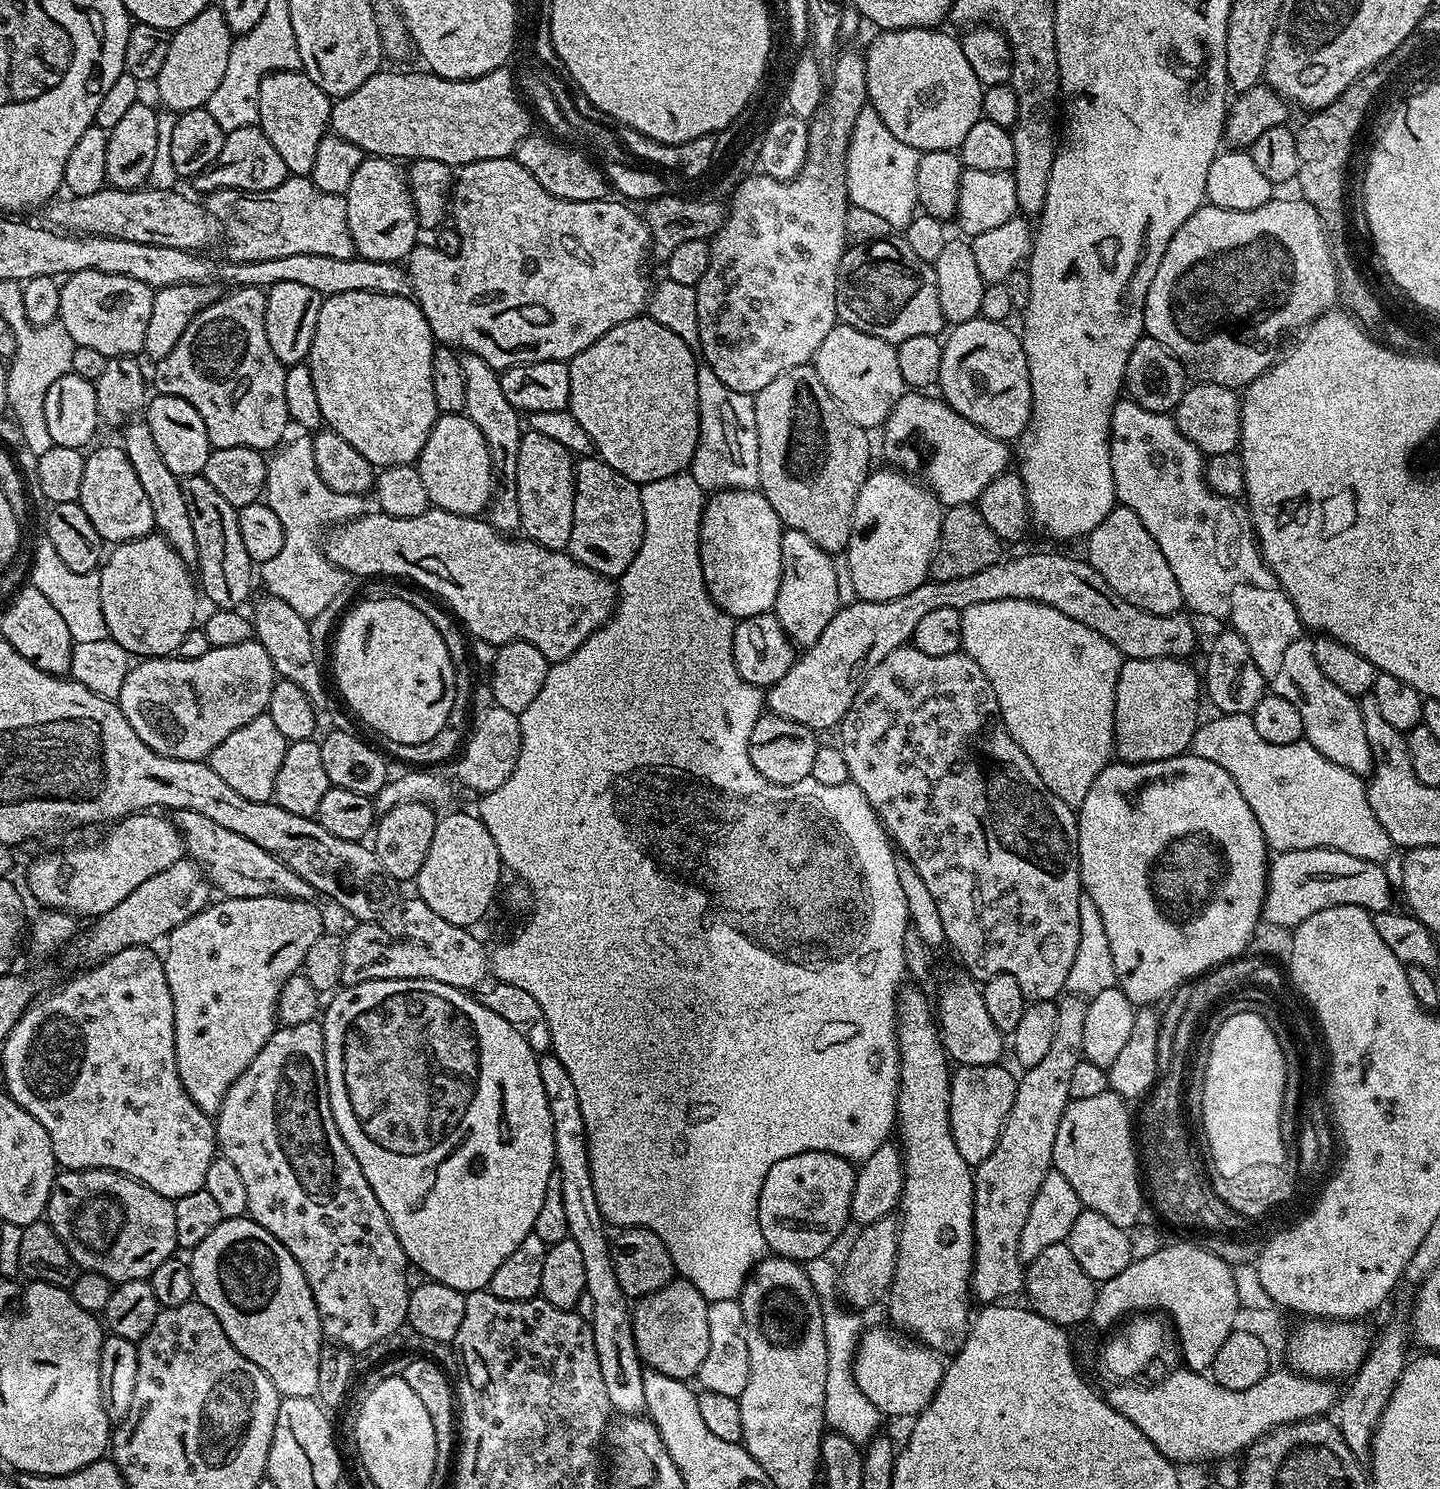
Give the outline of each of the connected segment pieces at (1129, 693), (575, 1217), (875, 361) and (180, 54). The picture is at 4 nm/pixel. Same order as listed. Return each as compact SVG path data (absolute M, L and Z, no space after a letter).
M1175 656L1125 659L1120 665L1116 701L1114 702L1114 752L1125 764L1149 764L1183 756L1189 751L1192 735L1198 727L1196 715L1200 712L1202 680L1196 677L1189 661Z
M555 1054L539 1057L538 1074L550 1102L550 1118L554 1122L555 1175L562 1178L562 1206L566 1210L568 1235L578 1242L582 1254L582 1266L586 1269L586 1300L592 1303L590 1323L594 1334L594 1350L598 1350L598 1366L602 1369L602 1382L606 1382L606 1394L613 1409L620 1414L640 1414L645 1411L645 1365L640 1359L630 1315L630 1300L618 1286L618 1274L614 1274L610 1236L604 1233L606 1221L600 1212L598 1198L594 1194L594 1182L588 1161L588 1134L582 1118L582 1106L574 1094L574 1082L566 1074L566 1066Z
M837 323L836 327L826 334L822 346L818 346L814 367L822 386L838 402L838 406L858 427L865 430L879 429L887 420L890 410L902 399L906 385L902 378L902 370L898 370L898 354L895 347L882 338L874 338L874 334L866 334L862 330L854 330L854 326Z
M219 6L202 10L202 14L190 18L186 26L175 29L171 33L170 51L166 54L166 62L156 76L154 87L160 100L169 112L189 112L195 108L203 108L208 99L218 90L222 78L226 74L226 62L230 62L230 50L234 33Z

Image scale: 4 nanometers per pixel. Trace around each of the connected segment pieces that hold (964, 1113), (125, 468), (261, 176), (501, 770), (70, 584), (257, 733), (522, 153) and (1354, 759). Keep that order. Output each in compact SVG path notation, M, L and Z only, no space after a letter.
M1003 1063L990 1066L959 1065L951 1073L950 1098L950 1130L954 1138L954 1146L958 1146L958 1154L966 1158L969 1166L981 1164L996 1148L1004 1129L1006 1118L1010 1114L1010 1106L1014 1106L1017 1077L1011 1076L1004 1069Z
M120 446L95 448L84 458L82 490L78 501L82 510L86 510L86 518L94 522L94 530L98 530L101 541L108 543L109 540L112 546L149 535L156 527L154 510L150 510L150 498L146 498L146 490L142 490L142 482L138 482L138 474L134 474L130 458L126 458Z
M259 126L239 128L227 133L222 146L222 154L205 172L199 172L194 177L194 184L201 194L207 194L219 188L233 188L239 192L269 192L288 179L290 173L286 170L286 162L278 155L278 150L270 146L270 138Z
M489 706L480 717L473 719L455 761L460 780L475 794L498 790L514 770L520 753L520 718L517 713Z
M41 542L36 548L36 557L32 560L32 580L30 580L30 584L31 587L42 590L42 594L46 594L46 598L50 598L50 603L54 605L54 610L58 610L58 614L62 614L62 619L66 622L66 630L70 630L73 645L109 638L106 618L102 614L99 571L78 574L74 570L70 570L70 566L66 566L66 562L62 562L62 558L58 558L58 550L54 550L52 544Z
M265 714L254 718L252 723L234 730L214 750L206 762L223 778L226 786L230 786L237 794L242 794L250 802L269 803L274 794L274 778L278 778L278 766L282 766L282 758L286 758L286 750L290 741L279 731L278 726Z
M529 134L514 153L514 159L526 170L530 170L530 174L534 174L534 178L538 178L538 182L547 192L554 194L558 198L566 198L574 202L594 202L595 200L607 200L610 196L610 185L605 175L605 169L589 153L588 156L584 152L579 152L576 148L571 148L568 144L559 144L559 139L550 138L547 140L544 136L536 136L537 134Z
M1296 644L1292 652L1288 652L1288 660L1284 660L1284 672L1280 672L1280 680L1276 683L1275 695L1286 698L1292 703L1298 714L1302 714L1304 727L1303 739L1318 750L1330 762L1350 770L1356 776L1367 777L1372 770L1372 751L1370 742L1366 742L1366 726L1362 722L1360 705L1353 697L1348 696L1318 666L1314 658L1313 644Z

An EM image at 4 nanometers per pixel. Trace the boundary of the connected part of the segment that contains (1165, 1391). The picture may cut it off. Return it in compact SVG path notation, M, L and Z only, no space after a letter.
M1187 1370L1169 1372L1164 1379L1149 1383L1146 1388L1140 1382L1116 1382L1112 1385L1113 1388L1106 1392L1111 1408L1118 1410L1122 1418L1130 1418L1130 1422L1134 1422L1134 1426L1138 1426L1138 1430L1142 1430L1150 1442L1154 1442L1157 1450L1177 1466L1196 1464L1199 1460L1214 1460L1218 1456L1232 1456L1240 1451L1243 1453L1274 1428L1293 1424L1296 1420L1314 1420L1331 1413L1338 1399L1335 1383L1318 1380L1315 1376L1301 1376L1299 1372L1291 1370L1270 1370L1262 1382L1237 1392L1226 1390L1207 1375Z

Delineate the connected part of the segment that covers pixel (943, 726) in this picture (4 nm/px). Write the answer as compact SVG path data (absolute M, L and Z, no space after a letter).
M911 646L896 648L862 682L850 710L838 725L838 747L846 754L846 766L850 766L849 781L866 794L876 817L884 825L893 845L922 874L922 882L930 890L934 902L938 902L938 915L942 917L942 930L947 947L956 951L963 971L973 980L983 982L998 974L1010 974L1018 978L1025 1001L1056 1000L1067 989L1070 966L1074 966L1074 953L1078 950L1078 902L1082 895L1080 882L1080 826L1077 813L1062 798L1050 794L1046 782L1038 778L1034 762L1022 754L1022 746L1010 738L1003 718L1000 717L998 698L978 666L978 662L964 655L963 651L945 656L922 654L922 650Z

